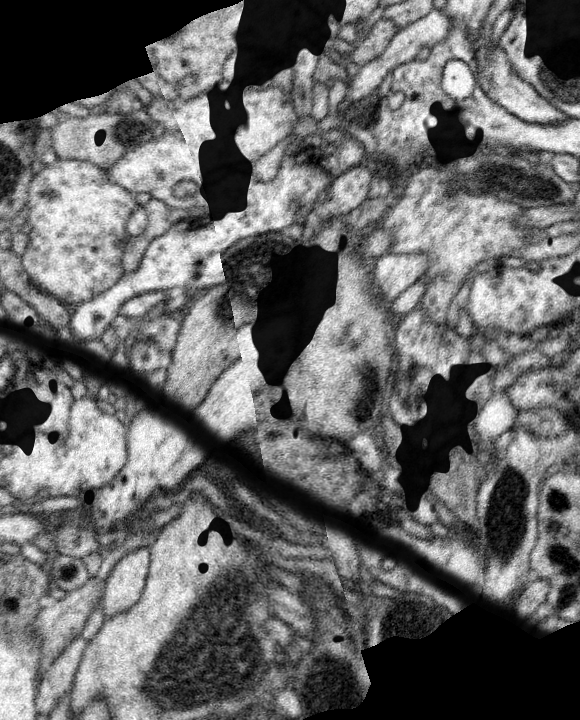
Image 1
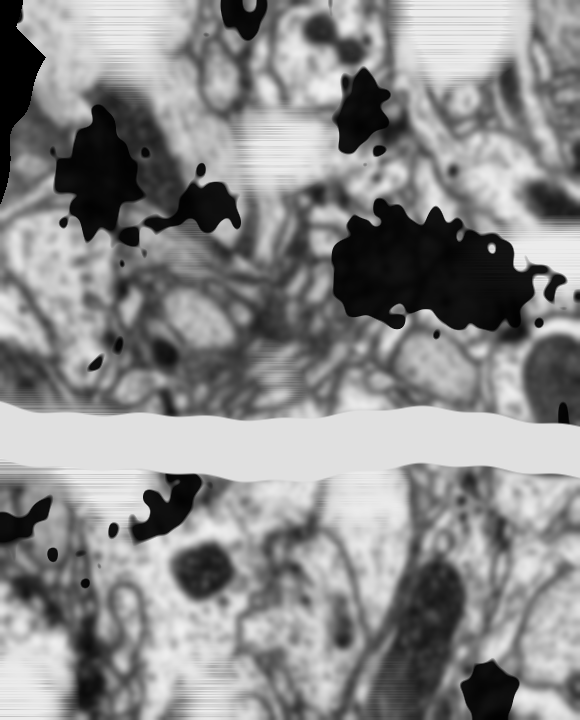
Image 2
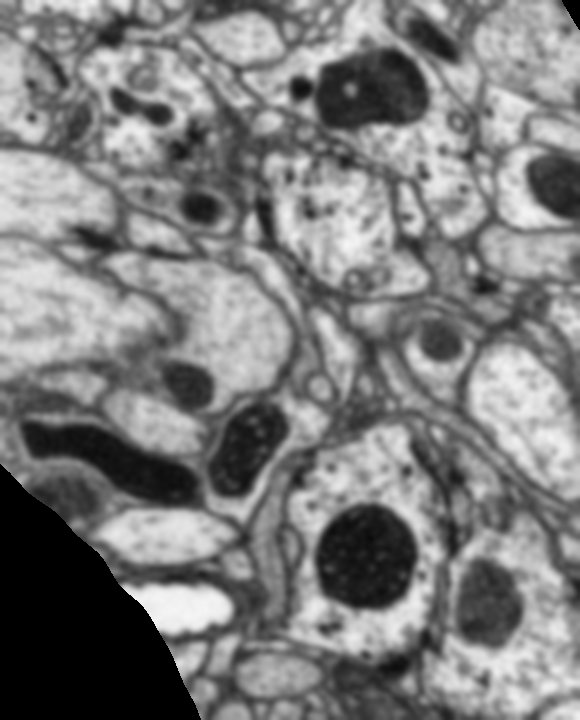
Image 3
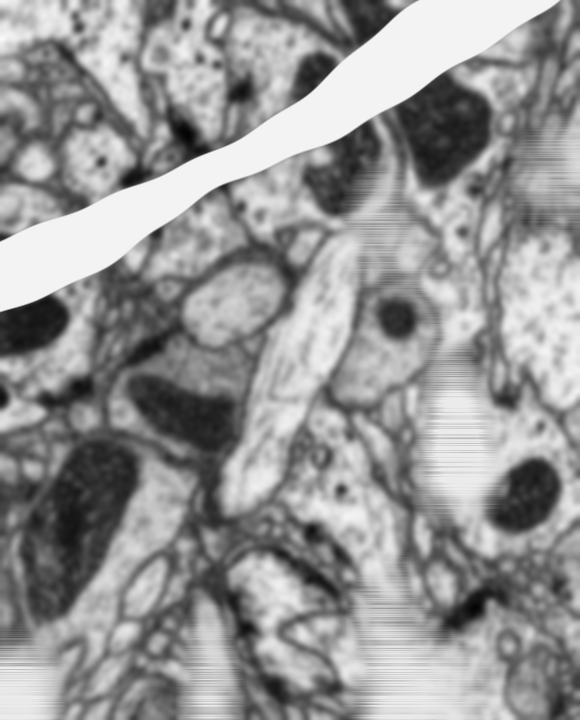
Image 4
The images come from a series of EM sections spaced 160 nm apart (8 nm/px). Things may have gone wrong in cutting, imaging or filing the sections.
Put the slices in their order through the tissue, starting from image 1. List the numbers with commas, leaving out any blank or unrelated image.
1, 4, 2, 3

